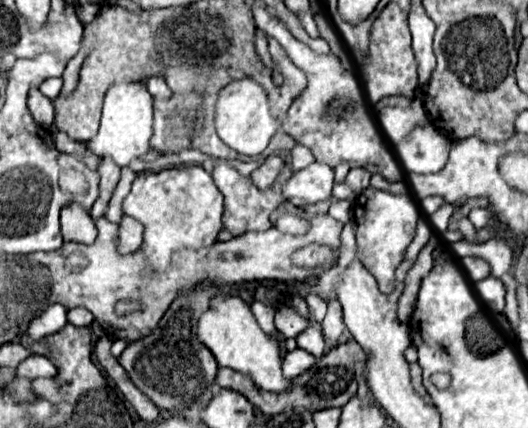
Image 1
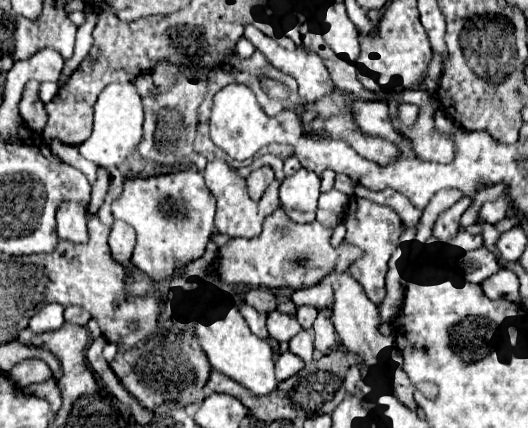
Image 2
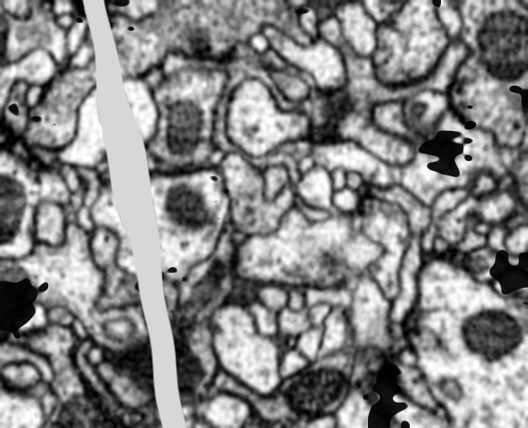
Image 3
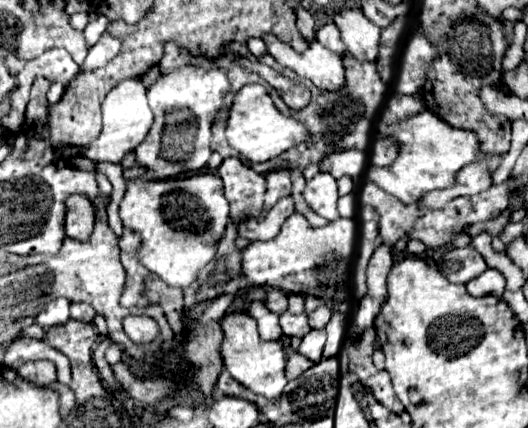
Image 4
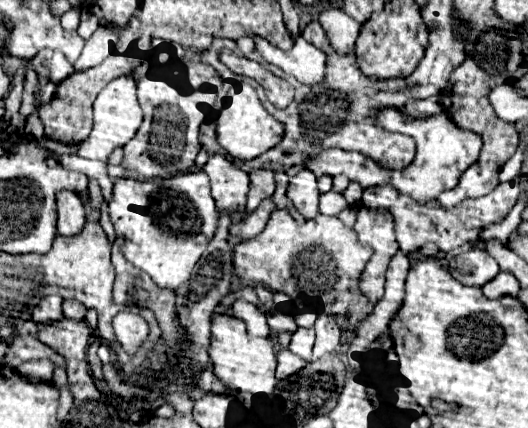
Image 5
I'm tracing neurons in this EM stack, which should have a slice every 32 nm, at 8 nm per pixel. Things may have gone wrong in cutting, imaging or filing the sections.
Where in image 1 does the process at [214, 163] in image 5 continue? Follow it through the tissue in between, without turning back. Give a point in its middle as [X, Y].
[247, 209]

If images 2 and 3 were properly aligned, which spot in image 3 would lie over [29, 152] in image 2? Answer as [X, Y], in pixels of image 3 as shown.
[10, 156]

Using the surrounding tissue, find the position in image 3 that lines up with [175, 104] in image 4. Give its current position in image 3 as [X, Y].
[178, 100]

